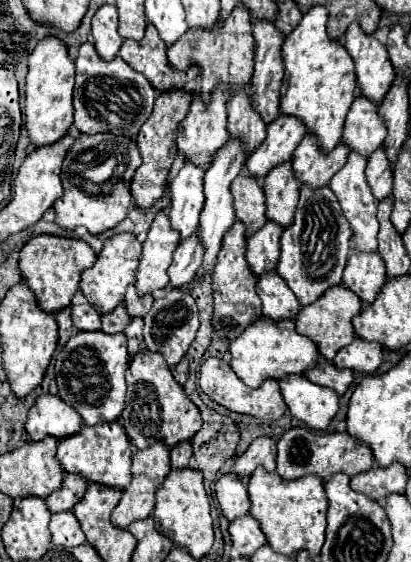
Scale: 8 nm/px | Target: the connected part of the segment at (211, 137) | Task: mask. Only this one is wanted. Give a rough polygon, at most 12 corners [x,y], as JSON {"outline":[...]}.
{"outline":[[196,92],[176,140],[186,162],[208,170],[226,144],[226,98],[206,108]]}

